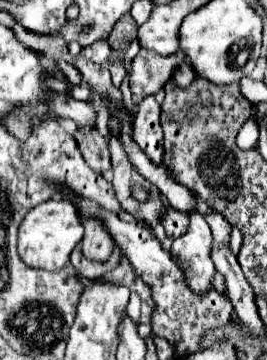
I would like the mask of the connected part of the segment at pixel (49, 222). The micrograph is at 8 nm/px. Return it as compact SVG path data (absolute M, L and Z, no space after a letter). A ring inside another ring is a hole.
M49 199L33 207L19 225L17 253L27 267L57 271L69 265L69 255L81 241L81 235L83 235L83 223L77 207L69 199Z

